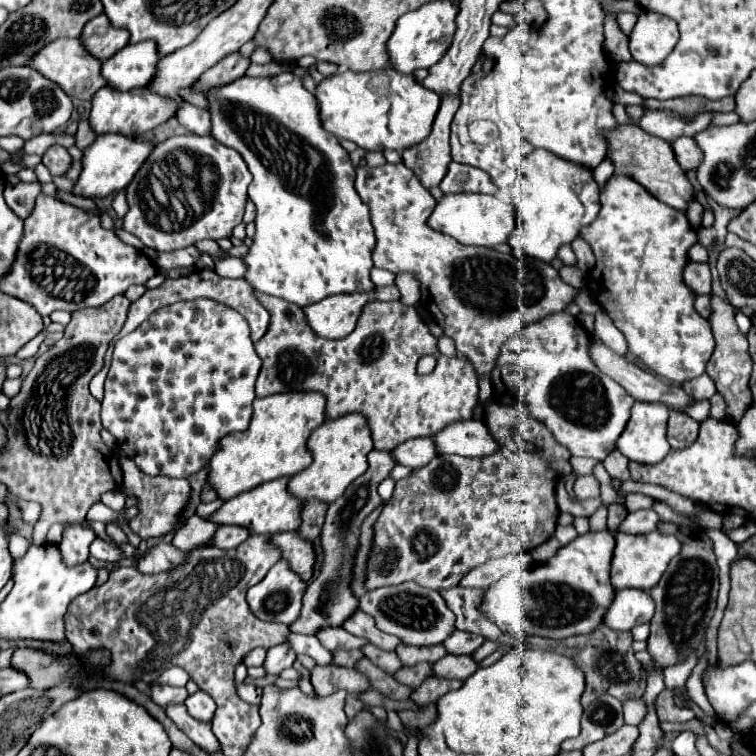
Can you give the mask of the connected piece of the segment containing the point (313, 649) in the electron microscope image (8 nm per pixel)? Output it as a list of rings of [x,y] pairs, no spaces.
[[[289,633],[287,641],[291,643],[293,651],[297,655],[309,655],[315,659],[317,665],[333,665],[333,653],[327,651],[319,639],[315,635],[295,635],[295,633]]]

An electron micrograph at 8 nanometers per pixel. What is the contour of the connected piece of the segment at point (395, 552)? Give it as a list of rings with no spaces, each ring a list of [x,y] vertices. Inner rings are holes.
[[[491,401],[487,403],[483,421],[491,437],[499,441],[499,449],[493,455],[475,459],[439,455],[425,467],[411,471],[409,477],[397,481],[393,497],[383,505],[375,523],[375,543],[365,583],[367,589],[399,585],[405,581],[415,581],[417,585],[429,589],[455,587],[471,567],[485,563],[491,551],[493,557],[525,553],[551,537],[559,517],[555,501],[559,475],[553,469],[553,461],[569,459],[571,453],[567,447],[557,443],[551,431],[541,421],[533,419],[523,405],[502,405]],[[521,437],[525,443],[535,445],[535,451],[525,451],[521,447]]]

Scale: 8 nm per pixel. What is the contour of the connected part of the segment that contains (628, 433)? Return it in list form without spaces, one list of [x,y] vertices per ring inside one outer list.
[[[635,403],[631,419],[617,439],[617,449],[637,463],[659,463],[671,451],[665,439],[669,411],[655,403]]]

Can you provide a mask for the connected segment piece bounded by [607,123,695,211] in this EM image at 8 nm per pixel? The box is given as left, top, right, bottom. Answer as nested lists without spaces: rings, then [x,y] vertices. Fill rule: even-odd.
[[[635,123],[617,125],[615,131],[607,133],[607,139],[609,139],[609,157],[615,163],[615,173],[631,175],[659,201],[663,201],[679,211],[687,211],[689,203],[695,199],[695,189],[689,183],[689,179],[685,177],[683,169],[679,169],[675,153],[671,151],[671,143],[645,133]]]

